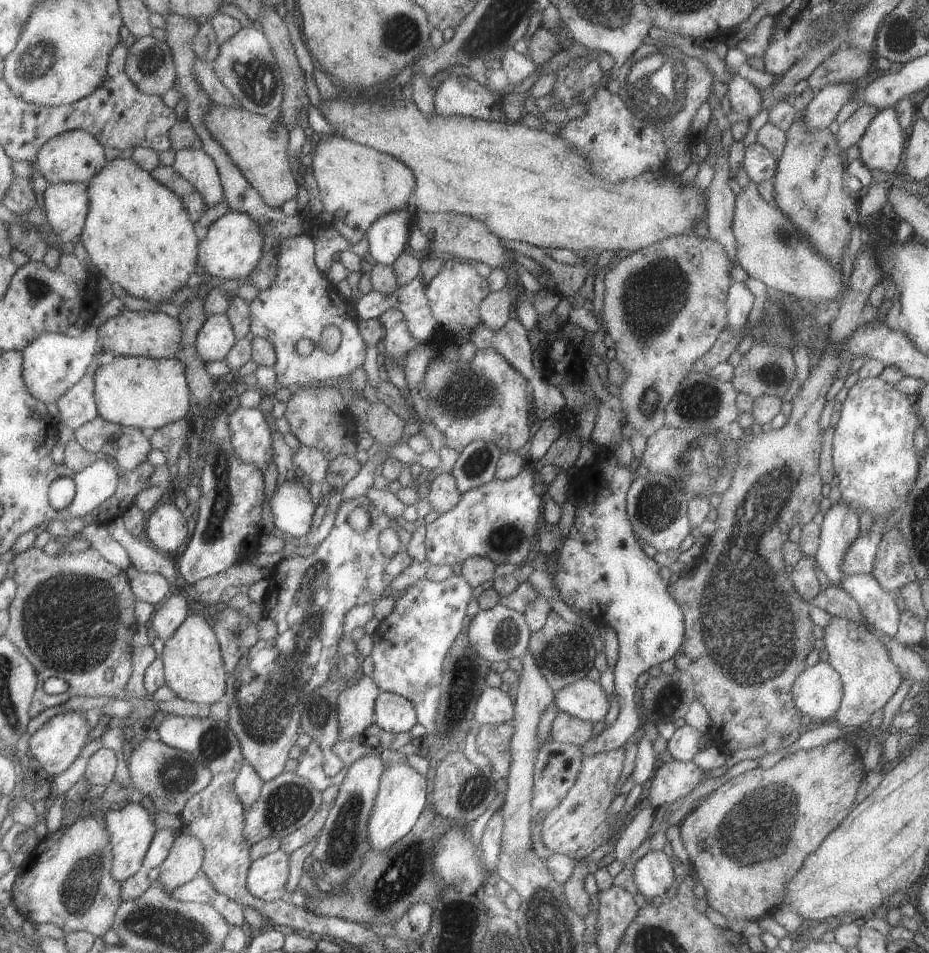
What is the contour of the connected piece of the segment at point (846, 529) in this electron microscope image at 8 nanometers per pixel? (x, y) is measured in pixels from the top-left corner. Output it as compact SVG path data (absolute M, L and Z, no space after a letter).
M843 499L833 503L823 515L823 520L820 523L820 541L813 559L817 562L829 582L834 585L838 585L840 578L844 575L840 569L842 556L851 541L858 535L858 524L856 512Z

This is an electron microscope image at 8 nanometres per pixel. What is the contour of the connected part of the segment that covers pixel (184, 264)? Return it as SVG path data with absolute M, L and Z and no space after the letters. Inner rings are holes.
M117 157L109 161L88 183L90 209L86 227L81 236L89 258L106 274L107 280L119 284L129 295L151 303L177 292L195 282L199 272L200 240L195 234L195 224L182 198L165 183L157 180L133 157Z

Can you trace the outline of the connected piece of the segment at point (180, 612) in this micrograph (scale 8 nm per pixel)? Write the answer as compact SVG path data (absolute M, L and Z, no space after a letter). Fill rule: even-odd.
M181 594L171 595L154 615L150 627L154 636L165 642L181 628L189 618L189 597Z

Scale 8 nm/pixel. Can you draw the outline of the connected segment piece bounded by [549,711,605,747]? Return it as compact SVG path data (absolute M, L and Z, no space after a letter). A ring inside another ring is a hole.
M558 711L549 733L557 742L571 743L580 747L585 741L593 740L603 729L605 729L604 720L599 722L599 730L593 730L592 722Z

